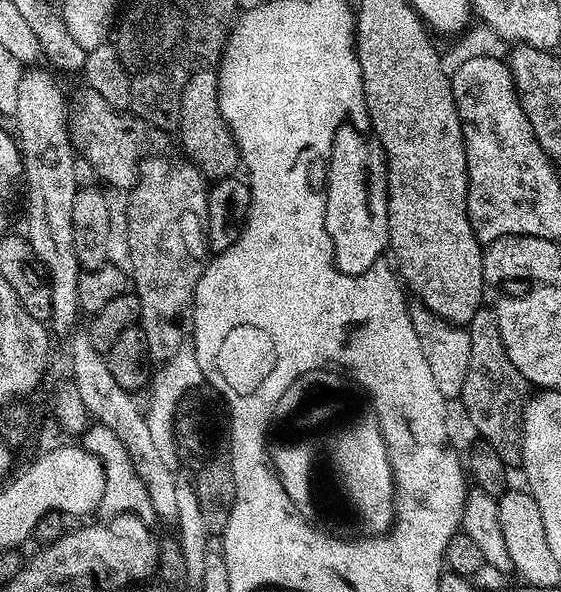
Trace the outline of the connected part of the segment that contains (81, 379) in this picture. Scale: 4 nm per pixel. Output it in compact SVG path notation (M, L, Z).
M87 334L80 336L73 335L72 340L72 380L71 387L76 389L78 398L82 398L84 408L87 410L89 417L97 424L104 424L110 430L114 430L114 434L124 444L128 456L132 460L136 473L140 476L140 480L144 484L144 488L148 491L148 497L152 503L151 511L155 513L161 521L167 518L173 510L178 510L174 490L176 489L177 473L172 473L173 469L164 461L162 454L154 446L154 434L150 434L150 426L146 419L145 413L135 404L133 393L122 390L122 386L118 386L118 382L114 382L114 374L110 374L110 366L107 359L99 352L94 350L94 346L90 346L90 338Z

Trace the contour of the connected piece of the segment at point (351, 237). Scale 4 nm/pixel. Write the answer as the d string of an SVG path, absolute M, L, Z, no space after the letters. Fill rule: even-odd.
M352 122L340 125L328 156L328 178L324 198L326 230L332 243L336 268L357 276L385 255L388 242L388 160L380 141L359 132Z

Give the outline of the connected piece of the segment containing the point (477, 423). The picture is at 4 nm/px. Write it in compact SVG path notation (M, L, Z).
M481 307L478 314L474 314L471 324L467 325L468 333L472 339L470 350L470 366L466 370L466 382L462 382L459 403L464 403L464 412L468 415L470 423L476 427L476 432L483 443L494 446L505 464L509 466L519 465L520 462L520 422L524 414L524 405L530 399L530 385L528 379L510 362L506 354L506 346L502 346L502 336L498 334L498 322L496 313L491 307Z

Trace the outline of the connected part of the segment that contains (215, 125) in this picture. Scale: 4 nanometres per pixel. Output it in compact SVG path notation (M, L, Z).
M203 68L186 82L182 90L178 137L189 161L195 164L209 181L215 182L231 176L241 167L242 161L236 140L220 109L220 77L213 69Z

